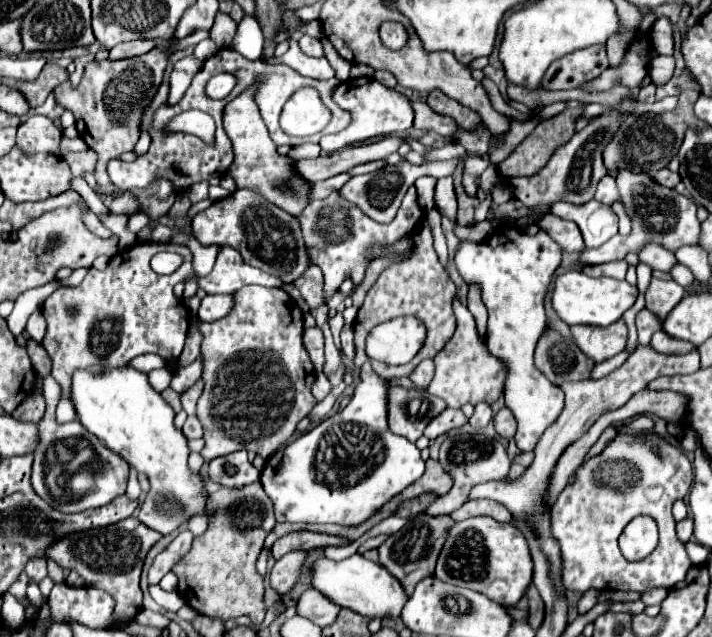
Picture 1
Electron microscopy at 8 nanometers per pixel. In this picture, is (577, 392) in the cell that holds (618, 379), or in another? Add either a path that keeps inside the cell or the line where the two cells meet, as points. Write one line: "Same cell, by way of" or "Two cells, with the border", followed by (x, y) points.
Same cell, by way of (598, 386)

